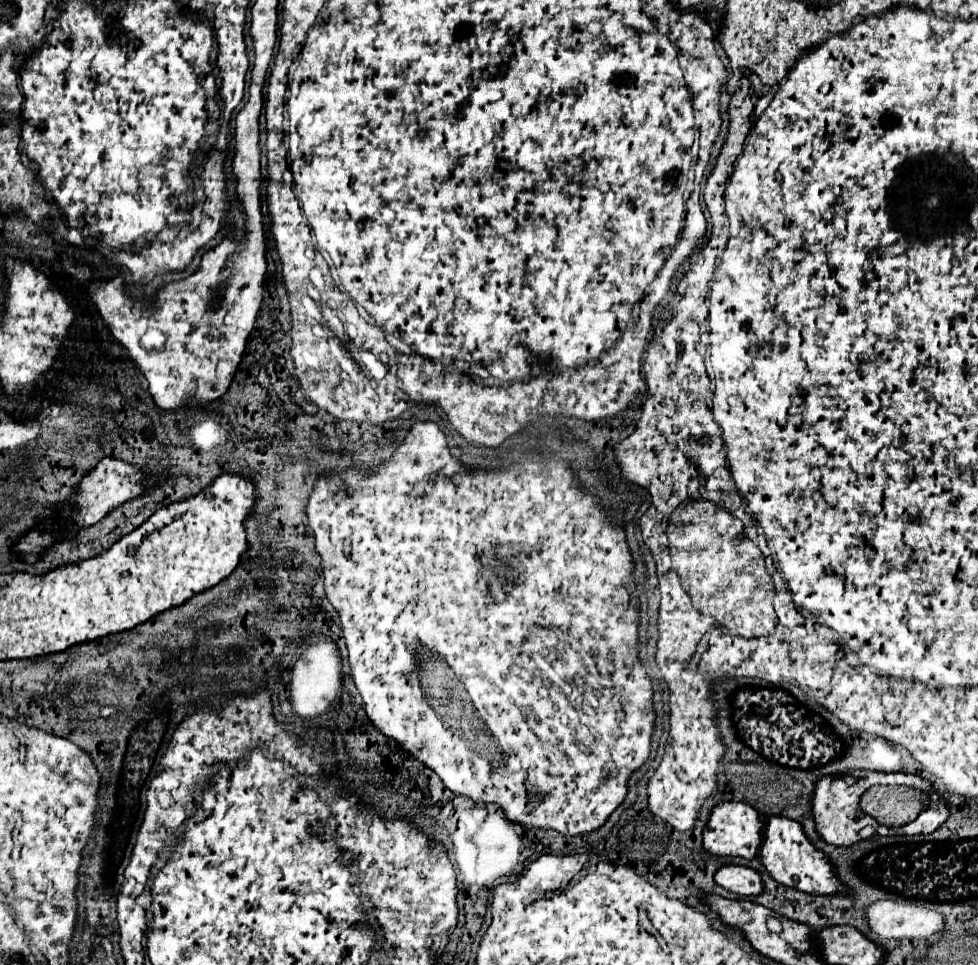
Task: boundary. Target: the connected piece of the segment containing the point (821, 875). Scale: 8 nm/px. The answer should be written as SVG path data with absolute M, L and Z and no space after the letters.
M768 816L766 826L764 826L764 838L762 838L762 848L758 852L758 858L762 866L768 870L768 874L782 886L790 886L808 894L836 894L836 892L846 892L846 886L834 878L830 862L826 862L826 856L816 850L808 838L802 832L802 826L794 820L788 820L784 816Z

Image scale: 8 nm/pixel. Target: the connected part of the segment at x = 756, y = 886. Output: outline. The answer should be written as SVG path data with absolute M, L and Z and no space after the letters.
M722 866L716 874L714 874L716 884L720 884L722 888L742 894L742 896L752 896L752 894L760 894L762 892L762 878L756 870L748 868L748 866Z

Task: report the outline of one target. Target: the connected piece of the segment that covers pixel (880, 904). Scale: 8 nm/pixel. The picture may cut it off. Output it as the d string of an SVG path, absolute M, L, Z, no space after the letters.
M878 900L872 902L864 908L864 918L866 918L866 926L870 932L878 934L880 938L930 938L934 932L942 930L944 926L944 918L938 912L926 910L926 908L918 908L918 906L904 906L904 904L896 904L892 900Z

